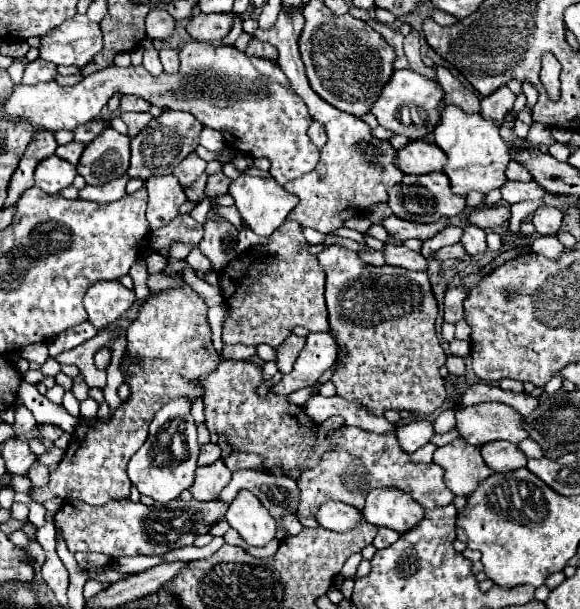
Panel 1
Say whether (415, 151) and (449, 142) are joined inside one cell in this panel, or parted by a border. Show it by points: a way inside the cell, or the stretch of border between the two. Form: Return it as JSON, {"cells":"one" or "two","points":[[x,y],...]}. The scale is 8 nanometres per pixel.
{"cells":"two","points":[[433,141],[435,145],[438,145],[438,148],[442,149],[442,152],[445,152],[447,158],[447,162],[445,168],[443,169],[443,172]]}

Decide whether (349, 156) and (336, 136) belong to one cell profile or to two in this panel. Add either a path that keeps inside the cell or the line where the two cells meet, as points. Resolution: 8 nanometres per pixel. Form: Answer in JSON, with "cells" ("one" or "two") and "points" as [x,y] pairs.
{"cells":"one","points":[[340,146]]}

